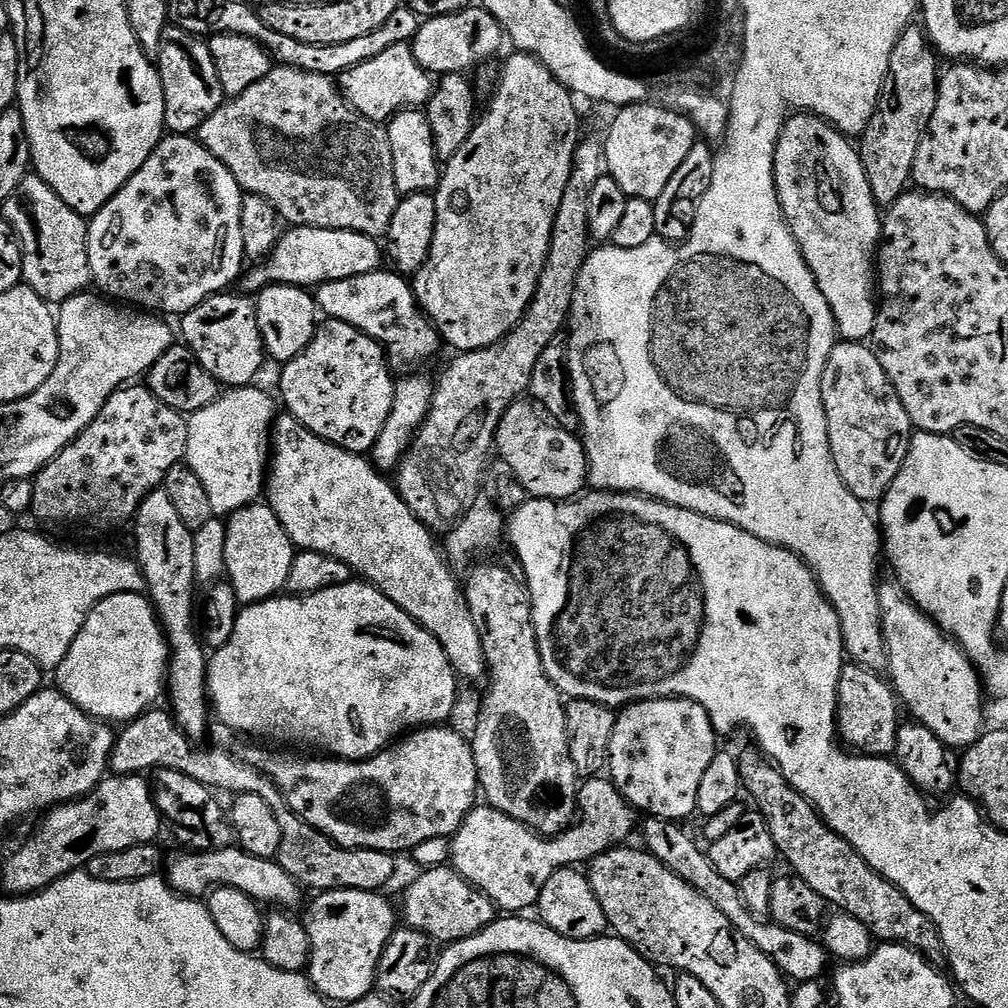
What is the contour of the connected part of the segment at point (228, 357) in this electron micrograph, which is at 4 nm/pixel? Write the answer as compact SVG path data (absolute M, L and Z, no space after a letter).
M225 290L215 296L210 296L206 298L200 305L194 306L192 310L183 316L179 317L178 320L178 332L180 332L184 337L182 337L183 343L190 349L196 356L196 360L200 365L206 369L213 376L214 379L221 385L227 386L228 388L247 388L249 385L253 383L252 380L256 375L259 374L260 371L264 368L264 360L266 361L266 353L264 350L264 339L262 338L262 334L258 330L258 314L256 313L256 302L255 299L251 295L248 294L239 294L240 296L235 296L235 291Z

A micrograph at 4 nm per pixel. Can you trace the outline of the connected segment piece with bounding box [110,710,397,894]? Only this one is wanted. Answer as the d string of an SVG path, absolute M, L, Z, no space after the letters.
M149 710L138 719L127 721L121 727L124 729L119 729L110 765L115 775L138 776L148 774L148 771L173 768L213 790L221 788L231 794L258 794L258 798L266 798L270 810L274 810L274 818L278 818L278 826L282 826L282 846L275 859L290 878L300 883L301 889L313 888L316 894L339 888L380 892L395 878L397 857L393 853L343 848L341 844L335 844L329 836L314 830L314 826L292 812L285 793L271 776L243 759L235 760L224 748L195 748L197 745L176 724L171 711L156 711Z

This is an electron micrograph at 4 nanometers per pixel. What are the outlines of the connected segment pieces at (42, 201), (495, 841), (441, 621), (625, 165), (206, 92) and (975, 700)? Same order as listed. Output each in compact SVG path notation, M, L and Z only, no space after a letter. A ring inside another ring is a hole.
M29 174L24 177L18 190L14 190L2 205L2 216L20 242L22 280L27 288L38 293L50 306L59 306L89 291L92 284L89 221L70 210L70 206L66 206L40 176Z
M588 778L579 785L578 819L565 832L559 832L551 838L541 838L525 824L502 814L497 808L476 806L469 812L455 836L451 837L450 864L459 876L466 878L468 884L474 885L489 896L501 913L524 914L527 913L524 912L527 908L535 909L539 905L542 886L550 882L550 878L559 868L587 865L603 852L623 845L627 841L624 839L635 828L637 831L638 820L636 824L635 815L637 816L637 813L632 805L620 795L615 784L608 778Z
M287 414L277 415L270 437L270 467L266 473L266 503L269 508L274 510L278 522L282 522L286 534L292 539L293 545L297 549L305 552L316 552L319 556L329 556L335 560L341 560L346 566L350 566L353 573L361 581L373 584L379 592L386 594L386 598L390 598L390 602L394 602L394 606L398 606L406 614L410 614L410 618L414 618L414 622L421 624L440 643L442 650L448 655L448 661L452 663L452 669L456 671L457 677L464 679L465 676L468 680L481 679L480 681L485 679L486 665L484 663L484 647L480 637L481 632L478 630L478 626L474 626L474 618L468 609L468 601L462 591L461 581L460 584L456 581L455 574L448 569L450 567L449 561L442 555L441 549L440 552L436 549L436 544L432 541L434 539L433 533L410 510L410 506L406 506L406 502L394 487L393 481L387 475L377 471L363 455L348 452L344 448L339 448L322 438L318 438L310 430L306 430L306 426L302 426L292 416Z
M652 103L629 104L619 109L608 128L608 137L603 137L602 143L607 175L612 176L630 198L654 202L662 190L666 190L666 182L670 182L674 170L682 166L686 154L690 154L697 144L698 133L682 114Z
M170 26L162 34L162 46L154 63L164 91L165 129L177 136L199 133L202 122L206 122L206 118L210 118L214 110L221 108L226 99L207 43L201 37L191 36L186 30Z
M881 583L879 589L882 613L880 621L888 655L886 672L899 703L906 712L908 707L908 712L912 715L909 717L915 723L934 730L945 748L968 748L986 728L985 693L982 691L979 673L959 644L949 638L920 607L913 604L899 584Z

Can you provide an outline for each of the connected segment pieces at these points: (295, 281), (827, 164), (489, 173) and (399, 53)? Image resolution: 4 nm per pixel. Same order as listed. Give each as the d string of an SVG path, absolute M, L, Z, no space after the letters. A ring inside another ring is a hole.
M289 227L281 235L275 250L266 257L266 263L253 267L256 269L243 277L243 291L256 294L267 284L293 284L296 288L312 290L326 282L370 274L381 267L382 248L376 244L379 243L373 237L357 232ZM264 266L265 268L260 268Z
M804 110L789 115L776 143L774 178L776 193L790 230L806 258L835 316L837 333L848 342L862 342L871 337L876 321L878 277L876 258L880 247L882 212L870 194L870 182L860 161L855 143L839 127L831 128L820 116L807 116Z
M517 51L504 64L504 73L500 76L500 85L488 104L488 109L477 119L470 138L466 138L462 150L454 154L443 165L440 183L434 193L436 198L436 225L434 226L434 242L430 246L430 258L426 258L426 266L411 277L412 292L424 315L432 321L441 341L457 353L482 350L494 342L498 342L506 334L510 334L518 326L518 322L526 314L530 302L534 298L534 290L538 286L538 278L542 274L542 266L546 266L546 254L550 250L550 234L554 230L554 218L558 214L558 205L562 203L562 193L566 191L566 182L570 182L570 170L574 162L576 146L582 139L580 133L580 116L576 113L577 101L571 92L550 74L550 70L535 56Z
M411 43L390 46L382 54L366 62L358 62L350 70L341 72L338 87L350 107L358 110L362 118L370 118L376 124L387 125L398 112L420 110L427 105L434 87L433 73L418 66L418 58L414 58Z

